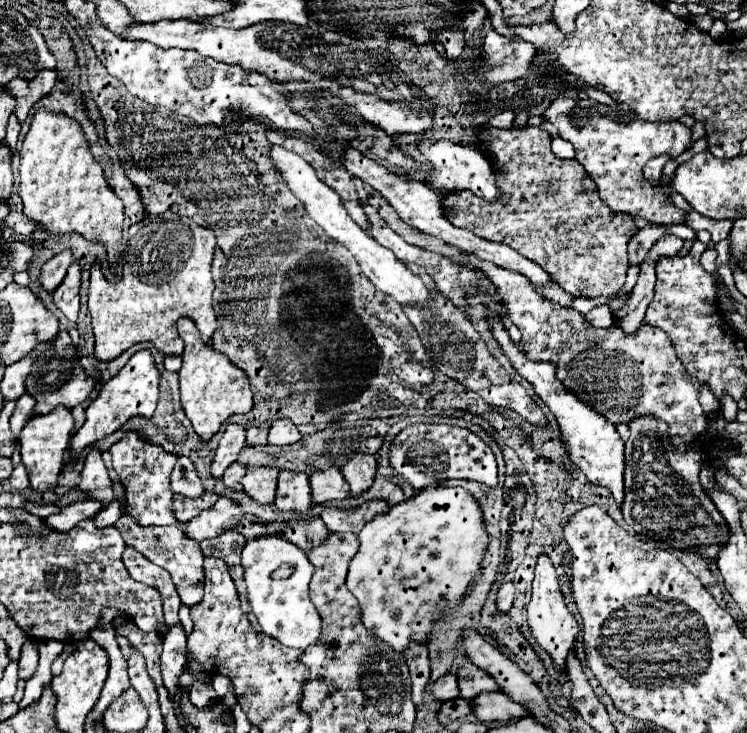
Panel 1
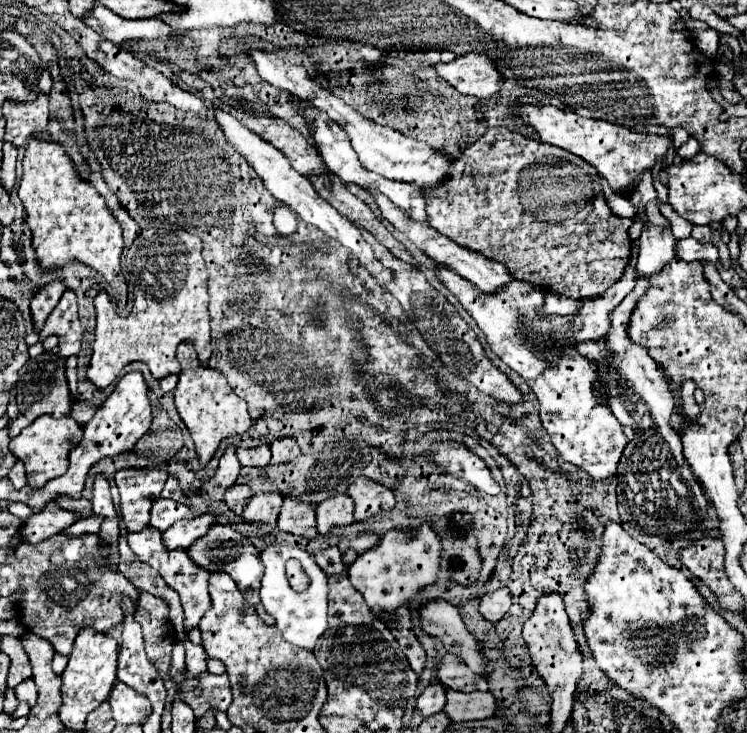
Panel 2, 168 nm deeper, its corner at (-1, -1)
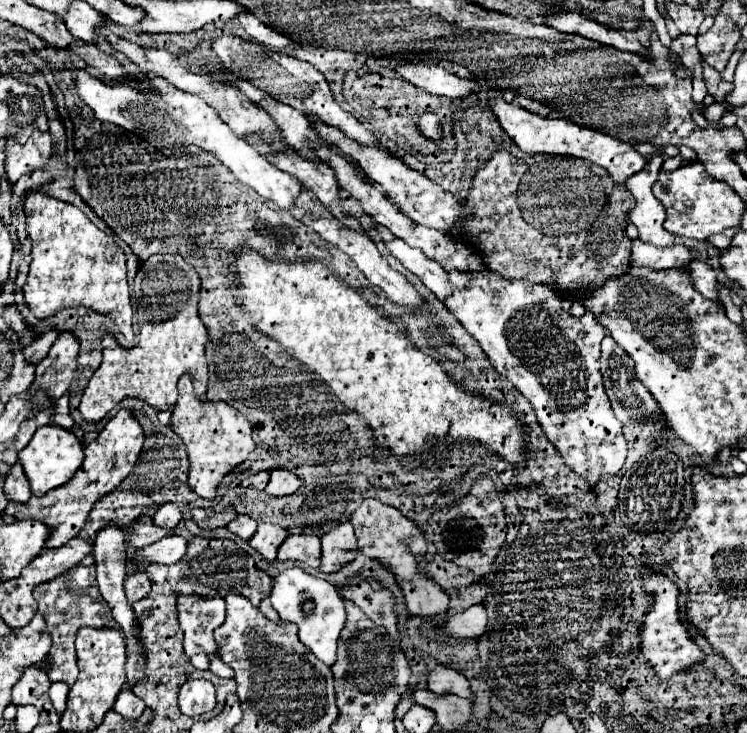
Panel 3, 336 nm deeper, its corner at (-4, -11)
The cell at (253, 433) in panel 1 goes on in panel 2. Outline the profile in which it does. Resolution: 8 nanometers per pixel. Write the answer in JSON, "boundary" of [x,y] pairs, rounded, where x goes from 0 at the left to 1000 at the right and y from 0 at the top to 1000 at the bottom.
{"boundary":[[[345,607],[345,610],[321,610],[319,613],[319,626],[324,634],[335,637],[353,637],[361,632],[361,610],[359,607]]]}

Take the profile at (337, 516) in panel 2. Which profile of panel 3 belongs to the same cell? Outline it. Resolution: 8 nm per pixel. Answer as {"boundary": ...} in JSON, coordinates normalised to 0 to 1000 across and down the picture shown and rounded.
{"boundary":[[[470,714],[451,716],[443,727],[432,730],[432,754],[430,754],[430,779],[448,782],[462,768],[470,768],[478,757],[478,735]]]}

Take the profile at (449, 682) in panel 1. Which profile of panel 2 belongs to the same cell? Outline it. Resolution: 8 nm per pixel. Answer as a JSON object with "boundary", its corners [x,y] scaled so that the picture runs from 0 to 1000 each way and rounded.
{"boundary":[[[589,932],[573,935],[573,937],[562,945],[562,951],[560,951],[560,956],[557,956],[557,967],[560,967],[565,975],[570,975],[570,978],[594,970],[594,956],[597,956],[594,945],[597,945],[597,937],[594,937],[594,935],[589,935]]]}

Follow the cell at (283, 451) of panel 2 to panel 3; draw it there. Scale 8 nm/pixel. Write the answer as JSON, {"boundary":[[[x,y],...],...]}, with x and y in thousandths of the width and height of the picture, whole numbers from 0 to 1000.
{"boundary":[[[368,640],[363,643],[363,656],[355,664],[355,673],[365,678],[379,678],[379,675],[392,675],[400,664],[403,664],[403,653],[398,653],[395,645],[382,640]]]}

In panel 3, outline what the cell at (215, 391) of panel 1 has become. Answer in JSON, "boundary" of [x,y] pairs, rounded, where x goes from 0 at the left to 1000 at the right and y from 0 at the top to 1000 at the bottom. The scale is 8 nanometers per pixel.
{"boundary":[[[245,512],[240,517],[240,544],[232,555],[226,580],[242,596],[250,613],[250,659],[272,681],[288,681],[290,664],[299,656],[299,651],[309,645],[317,634],[323,634],[341,610],[336,599],[336,577],[307,550],[282,550],[264,544],[253,512]]]}

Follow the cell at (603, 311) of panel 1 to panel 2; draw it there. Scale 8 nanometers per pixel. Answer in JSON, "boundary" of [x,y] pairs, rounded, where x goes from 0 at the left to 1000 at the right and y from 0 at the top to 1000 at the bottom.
{"boundary":[[[597,364],[586,372],[586,381],[635,432],[640,446],[648,452],[659,479],[718,536],[723,547],[726,580],[750,623],[760,632],[774,634],[795,656],[811,656],[822,651],[825,634],[841,602],[833,591],[833,580],[825,574],[819,561],[803,553],[793,536],[793,525],[801,517],[798,498],[774,484],[771,476],[763,476],[763,468],[798,460],[803,462],[809,454],[814,454],[817,424],[830,416],[830,411],[849,394],[849,367],[838,364],[825,389],[801,405],[782,408],[774,427],[758,432],[726,430],[726,394],[704,383],[685,383],[664,400],[645,400],[637,394],[637,389],[621,383]]]}

